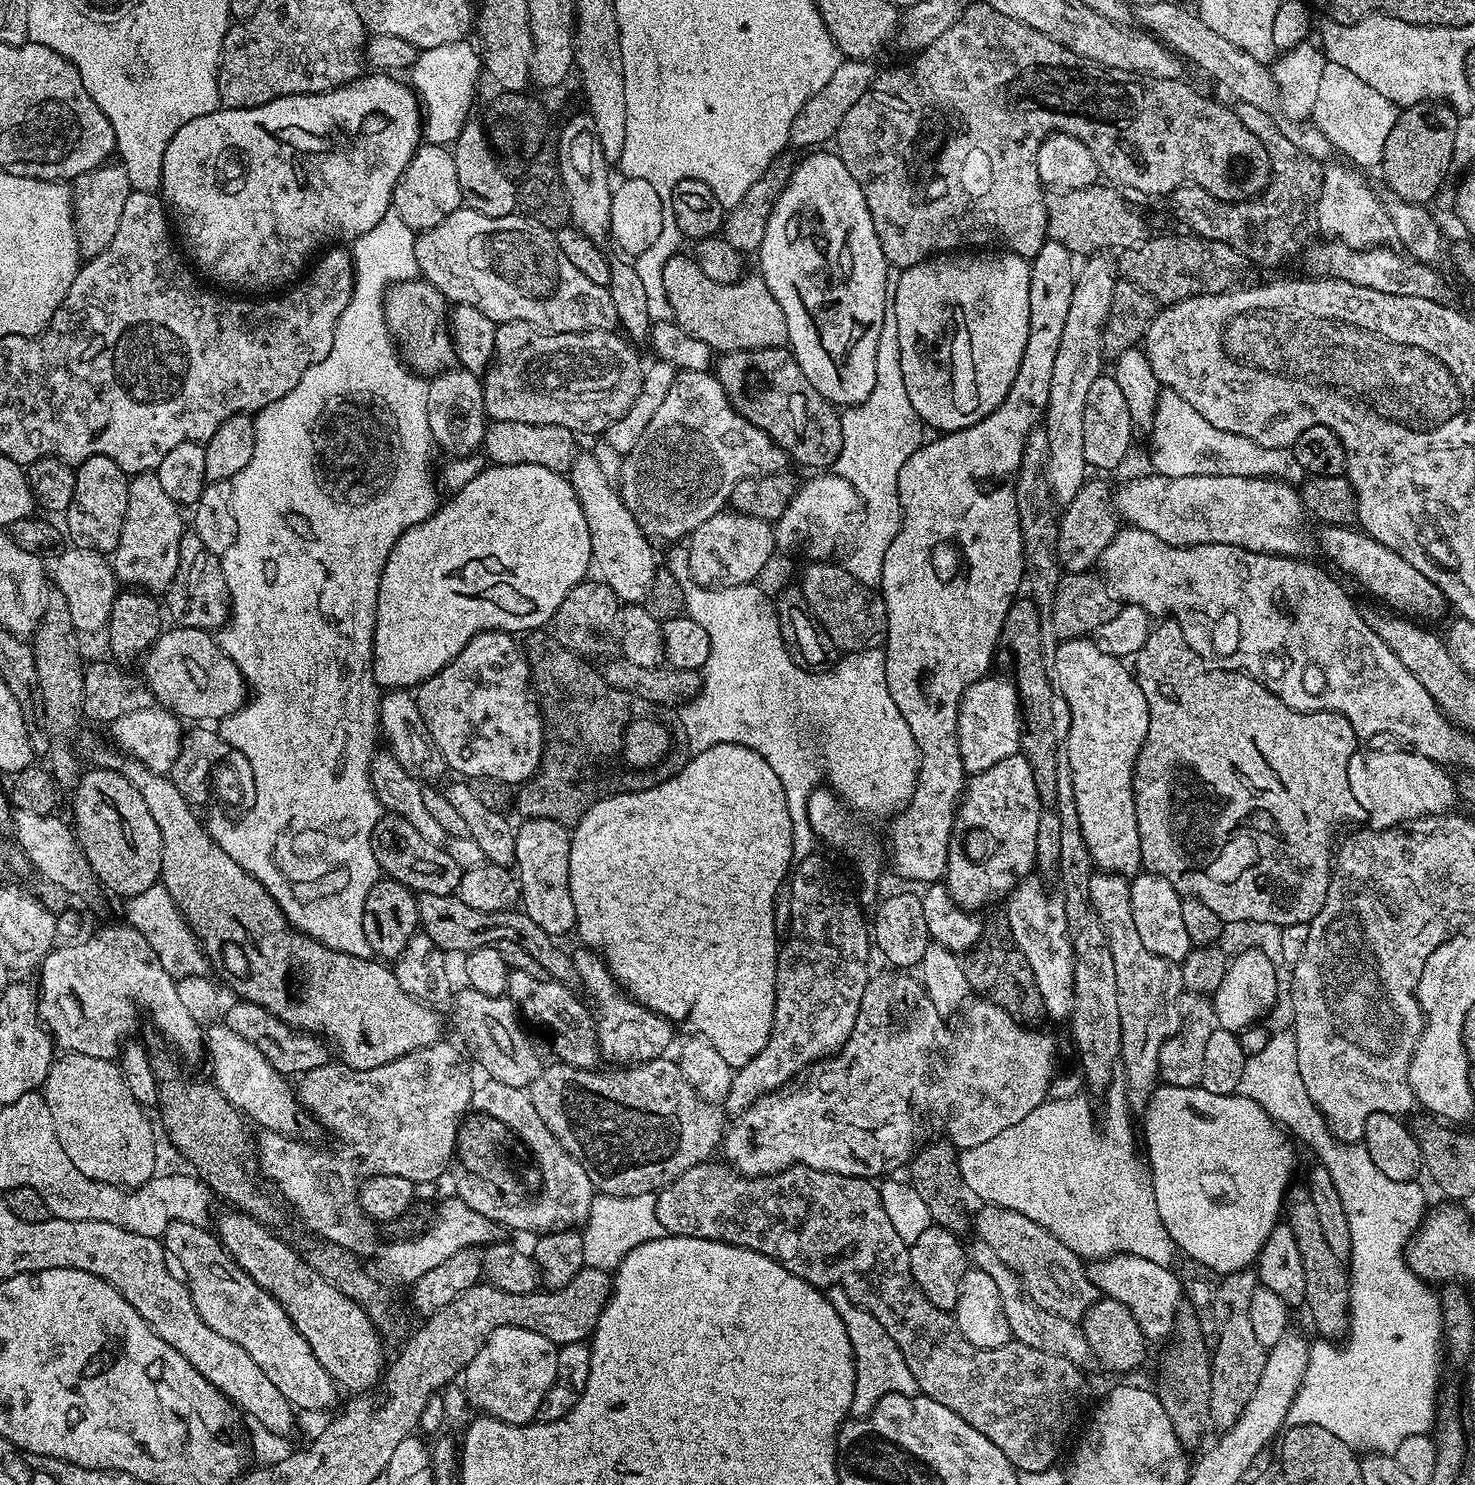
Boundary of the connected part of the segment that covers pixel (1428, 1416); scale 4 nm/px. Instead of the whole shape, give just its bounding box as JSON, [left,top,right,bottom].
[1284,1125,1443,1455]

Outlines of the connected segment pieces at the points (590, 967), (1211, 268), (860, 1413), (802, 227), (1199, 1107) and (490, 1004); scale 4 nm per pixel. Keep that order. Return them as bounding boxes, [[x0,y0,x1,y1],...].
[[574,946,672,1066],[1118,234,1246,305],[827,1286,920,1420],[758,150,890,406],[1142,1083,1296,1274],[456,986,542,1089]]

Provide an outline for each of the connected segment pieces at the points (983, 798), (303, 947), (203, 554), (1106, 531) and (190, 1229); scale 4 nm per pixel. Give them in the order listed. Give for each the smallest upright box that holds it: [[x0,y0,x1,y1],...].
[[946,755,1041,910],[79,735,445,1071],[162,530,232,630],[1056,479,1118,572],[162,1222,338,1412]]

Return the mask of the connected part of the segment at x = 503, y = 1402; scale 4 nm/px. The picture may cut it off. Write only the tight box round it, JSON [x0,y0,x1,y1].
[462,1326,558,1424]

